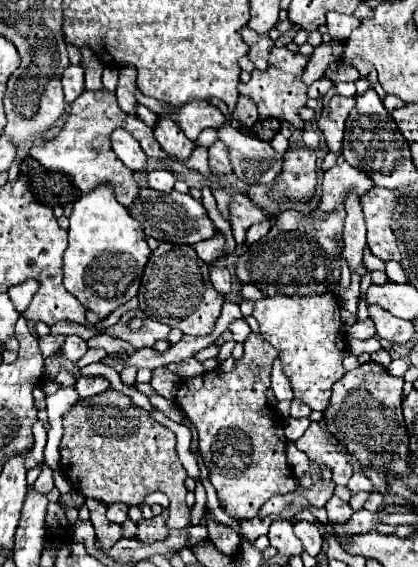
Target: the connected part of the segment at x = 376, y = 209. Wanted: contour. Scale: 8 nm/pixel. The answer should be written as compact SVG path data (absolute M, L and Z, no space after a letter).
M373 186L361 196L365 224L367 224L367 242L375 256L381 260L401 260L395 234L391 230L391 216L397 206L397 198L391 190Z

